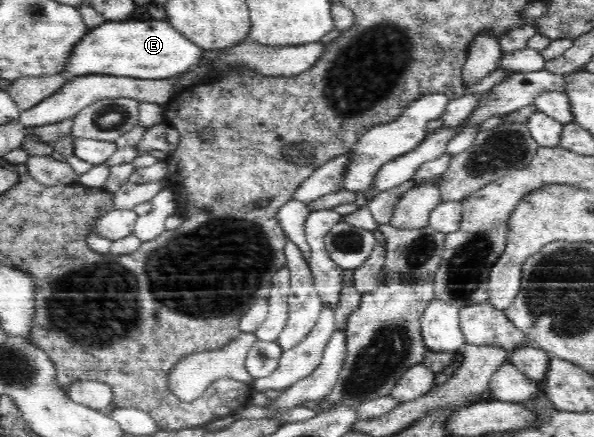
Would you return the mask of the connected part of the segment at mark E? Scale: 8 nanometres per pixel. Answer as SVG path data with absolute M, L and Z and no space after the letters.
M166 20L105 21L89 30L72 47L61 71L76 76L106 74L136 79L170 79L196 68L204 50L185 38Z

